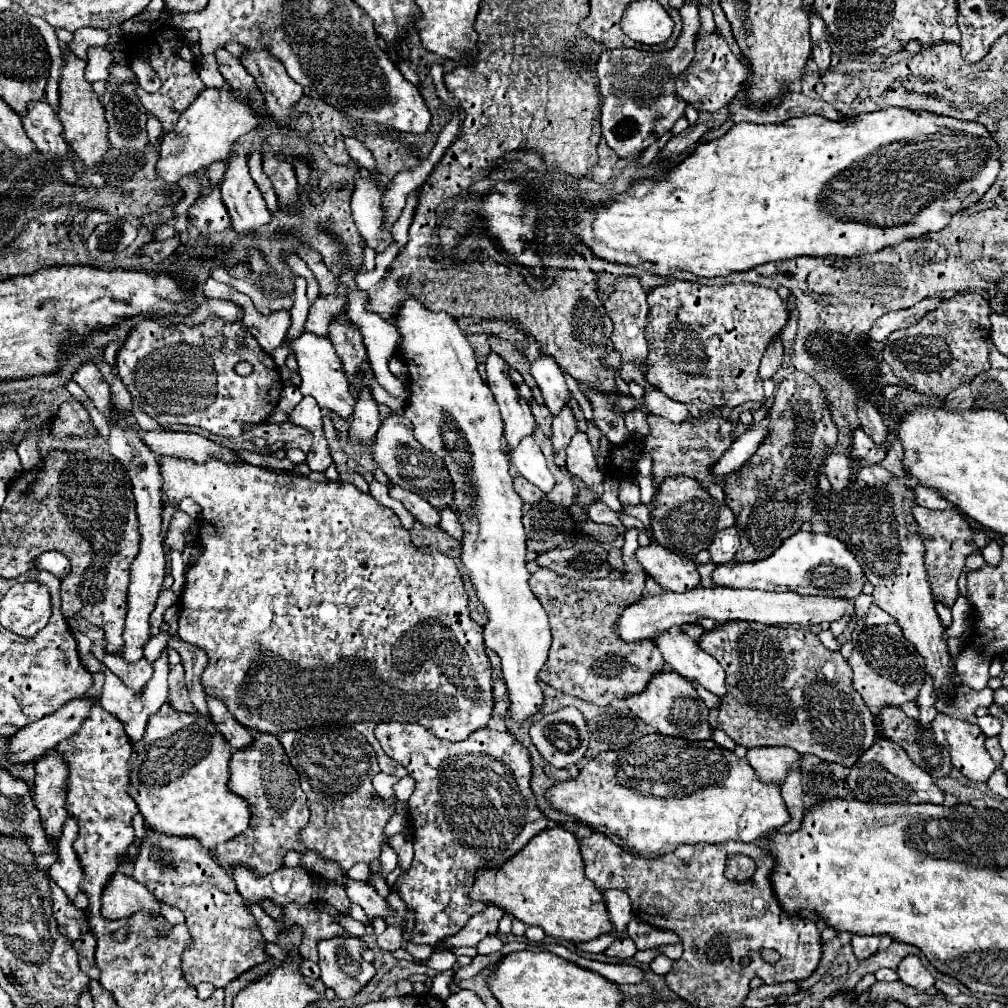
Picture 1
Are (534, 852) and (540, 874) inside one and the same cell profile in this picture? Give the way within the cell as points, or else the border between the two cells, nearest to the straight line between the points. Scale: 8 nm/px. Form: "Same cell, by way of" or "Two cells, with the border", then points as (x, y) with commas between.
Same cell, by way of (535, 864)

